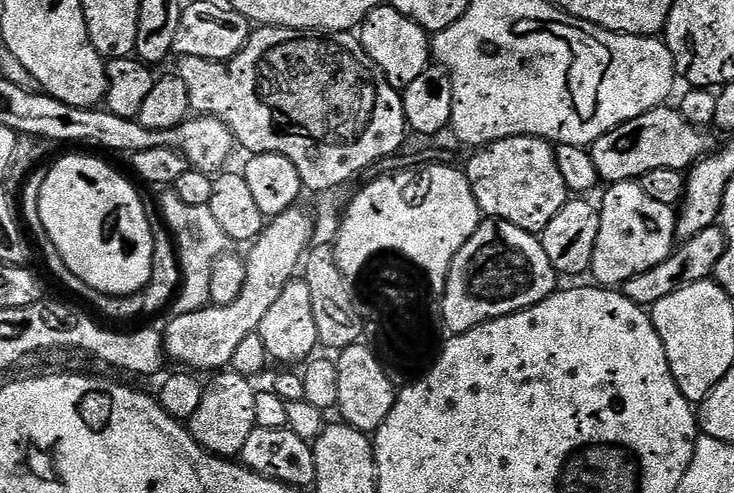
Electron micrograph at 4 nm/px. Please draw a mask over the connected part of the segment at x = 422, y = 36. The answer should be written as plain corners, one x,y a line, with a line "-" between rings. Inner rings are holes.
381,6
364,17
358,29
358,39
386,83
403,90
430,66
430,36
424,29
406,18
398,9

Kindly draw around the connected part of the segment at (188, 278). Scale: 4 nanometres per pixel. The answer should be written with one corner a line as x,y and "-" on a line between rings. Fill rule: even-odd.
172,190
163,194
165,196
161,198
160,204
164,207
164,220
168,223
173,238
176,239
176,256
180,259
180,276
184,279
170,312
172,316
181,316
209,307
210,270
219,256
229,251
230,241
226,234
222,234
222,226
218,226
214,213
208,209
208,206
189,206

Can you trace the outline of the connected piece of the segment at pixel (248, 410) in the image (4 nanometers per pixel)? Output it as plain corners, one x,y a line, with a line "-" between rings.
231,370
221,371
211,381
207,381
202,402
198,410
186,421
188,433
215,456
225,458
239,457
242,446
246,446
246,438
250,438
250,430
256,427
254,414
254,398
258,391
257,385
249,377

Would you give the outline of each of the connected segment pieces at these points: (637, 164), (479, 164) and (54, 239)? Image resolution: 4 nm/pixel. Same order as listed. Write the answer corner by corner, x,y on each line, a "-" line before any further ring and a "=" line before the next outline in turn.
661,106
602,134
602,138
590,146
592,161
601,181
608,184
639,181
641,176
650,174
650,170
684,172
709,155
713,147
711,138
704,132
707,131
689,122
675,107
=
540,136
502,138
471,154
473,156
468,160
466,175
474,190
474,198
485,217
505,220
522,230
539,234
546,226
550,226
550,218
554,218
554,214
558,214
558,210
562,210
562,206
570,198
566,178
562,178
562,170
558,170
556,148
=
64,156
44,172
38,198
44,236
86,286
107,296
144,292
152,280
156,240
136,188
96,156

